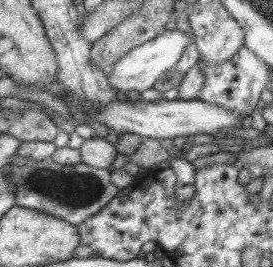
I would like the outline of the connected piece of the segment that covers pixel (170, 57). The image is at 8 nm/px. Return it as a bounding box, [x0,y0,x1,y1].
[107,29,196,94]

